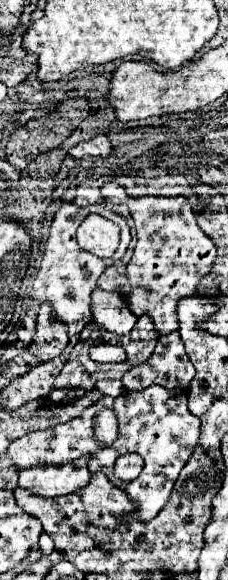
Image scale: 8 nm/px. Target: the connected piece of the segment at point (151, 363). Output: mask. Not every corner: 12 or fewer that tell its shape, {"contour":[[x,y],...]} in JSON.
{"contour":[[178,331],[158,339],[152,357],[132,365],[124,389],[188,389],[194,365]]}

